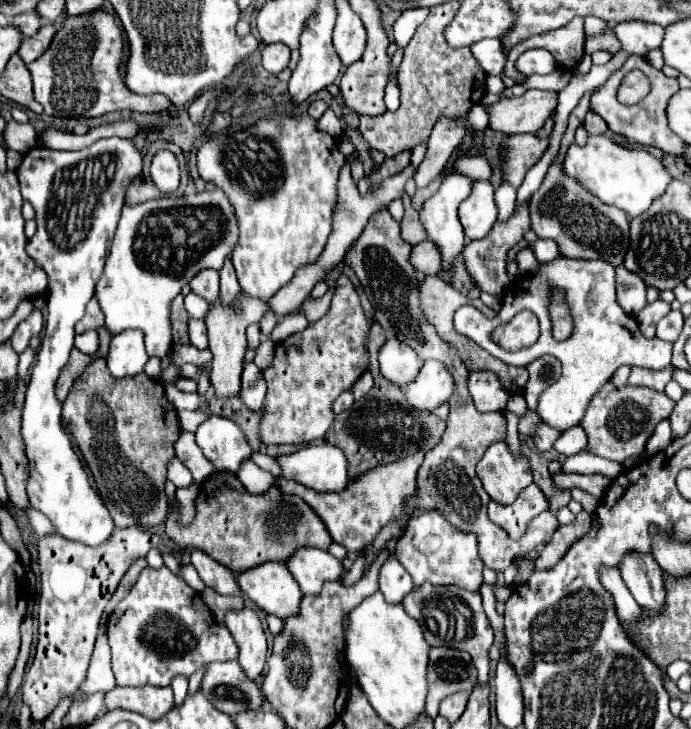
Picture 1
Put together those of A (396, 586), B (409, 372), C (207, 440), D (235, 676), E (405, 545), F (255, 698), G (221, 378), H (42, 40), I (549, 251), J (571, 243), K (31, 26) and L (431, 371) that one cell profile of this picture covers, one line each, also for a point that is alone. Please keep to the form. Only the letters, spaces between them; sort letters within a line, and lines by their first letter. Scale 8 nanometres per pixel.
A
B
C
D F
E
G
H
I
J
K
L

